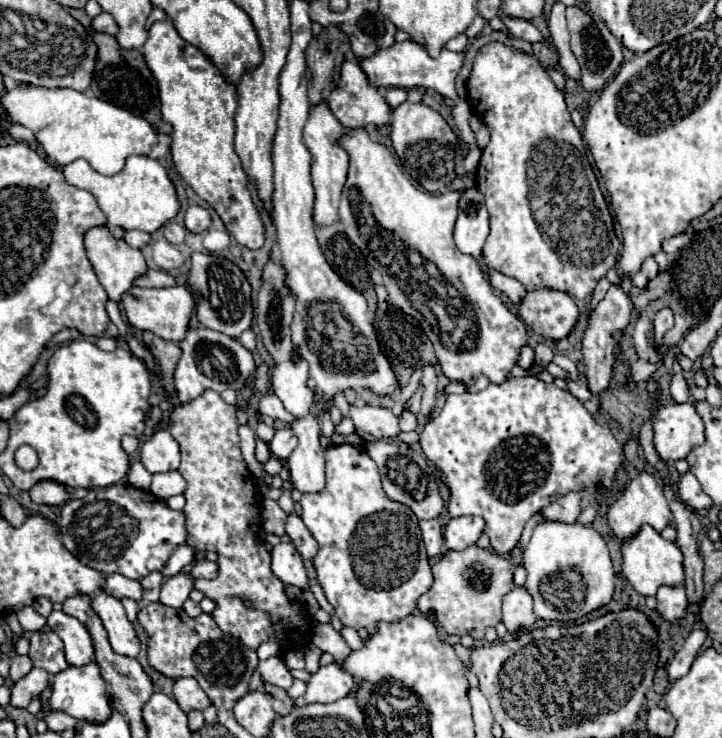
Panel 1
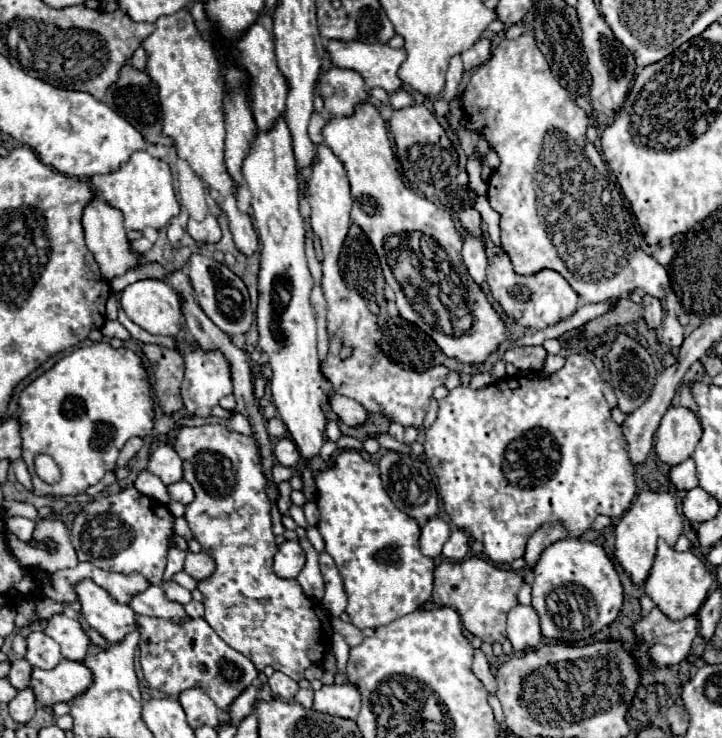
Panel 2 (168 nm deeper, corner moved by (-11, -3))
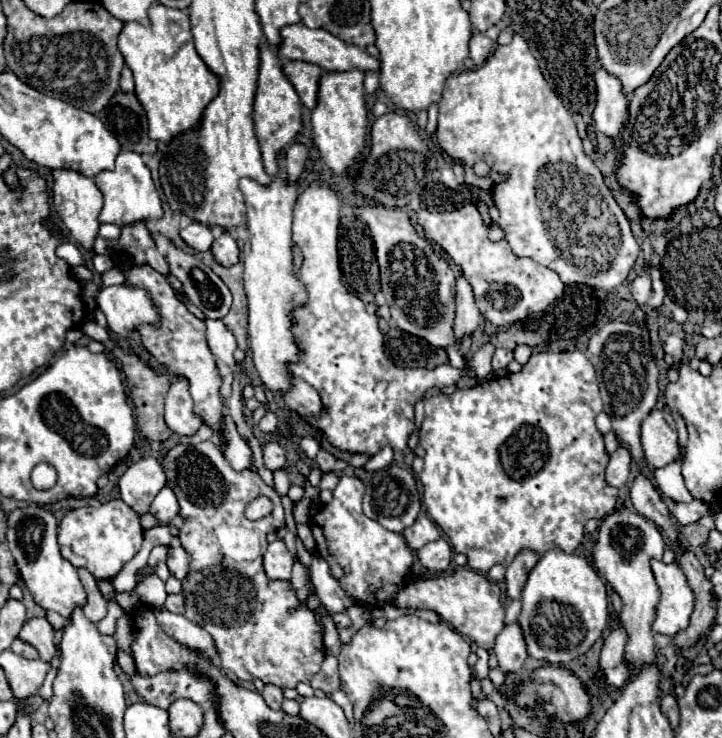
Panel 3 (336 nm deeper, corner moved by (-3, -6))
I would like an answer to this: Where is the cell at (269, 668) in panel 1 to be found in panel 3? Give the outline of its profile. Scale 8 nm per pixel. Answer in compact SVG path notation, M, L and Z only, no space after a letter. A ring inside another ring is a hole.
M266 684L266 688L264 688L262 696L264 696L266 704L268 704L268 706L270 706L272 710L280 710L280 706L282 706L282 700L284 700L284 696L282 696L282 690L280 690L278 686Z

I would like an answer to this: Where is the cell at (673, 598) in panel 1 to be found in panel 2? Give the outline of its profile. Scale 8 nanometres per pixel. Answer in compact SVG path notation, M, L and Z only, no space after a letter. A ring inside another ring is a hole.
M654 607L636 625L636 633L648 643L648 653L656 665L674 665L690 653L692 641L698 635L698 619L696 615L686 615L684 619L672 621L666 613Z

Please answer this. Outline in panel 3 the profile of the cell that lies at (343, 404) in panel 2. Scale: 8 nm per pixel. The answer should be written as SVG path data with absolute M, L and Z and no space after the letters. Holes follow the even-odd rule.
M290 378L290 390L282 394L282 404L300 416L312 416L320 412L320 394L304 380Z

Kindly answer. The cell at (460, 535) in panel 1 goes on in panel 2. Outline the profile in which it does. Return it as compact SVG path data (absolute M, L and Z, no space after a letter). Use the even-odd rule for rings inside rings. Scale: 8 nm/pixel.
M456 529L456 531L452 531L450 539L446 541L442 555L448 557L448 559L454 559L454 561L460 561L460 559L464 559L468 555L468 551L470 551L468 533L462 531L462 529Z

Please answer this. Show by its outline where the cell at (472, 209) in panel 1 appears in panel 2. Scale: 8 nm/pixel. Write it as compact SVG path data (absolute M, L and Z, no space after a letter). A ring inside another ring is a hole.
M466 233L464 237L464 249L462 249L462 257L464 257L464 265L470 273L470 277L476 283L484 283L486 279L486 265L488 265L488 257L486 257L486 239L482 235L474 235L474 233Z

